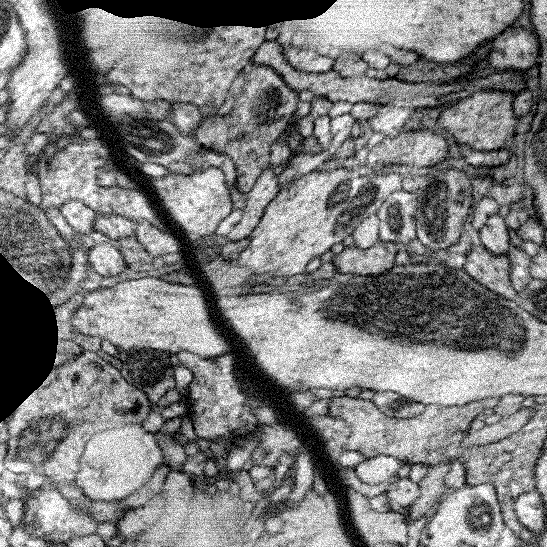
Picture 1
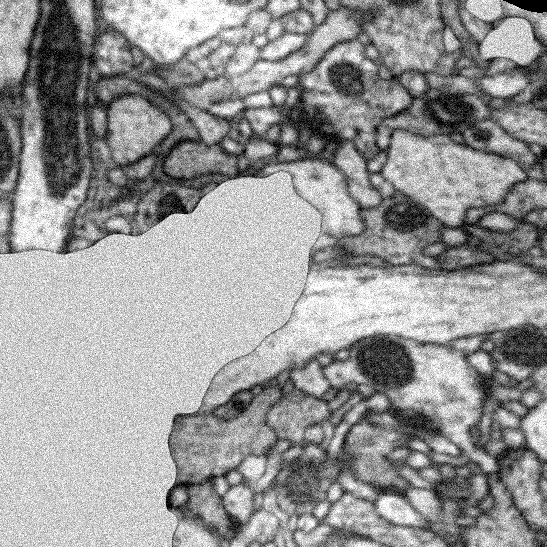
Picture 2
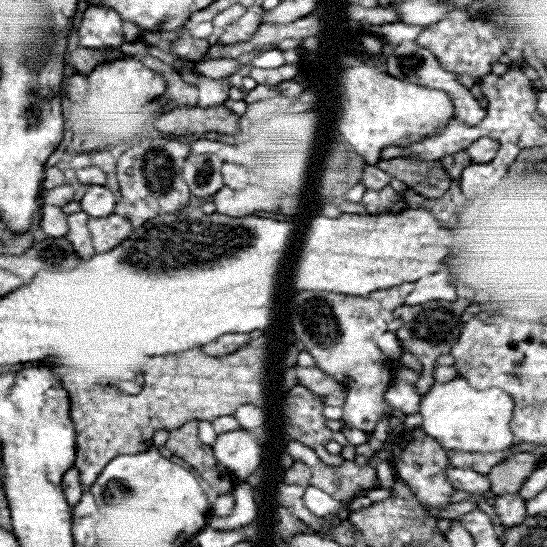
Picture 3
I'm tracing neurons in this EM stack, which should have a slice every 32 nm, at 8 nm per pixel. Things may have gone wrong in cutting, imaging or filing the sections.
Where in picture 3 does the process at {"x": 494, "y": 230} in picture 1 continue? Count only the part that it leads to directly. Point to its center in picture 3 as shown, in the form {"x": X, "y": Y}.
{"x": 98, "y": 202}

